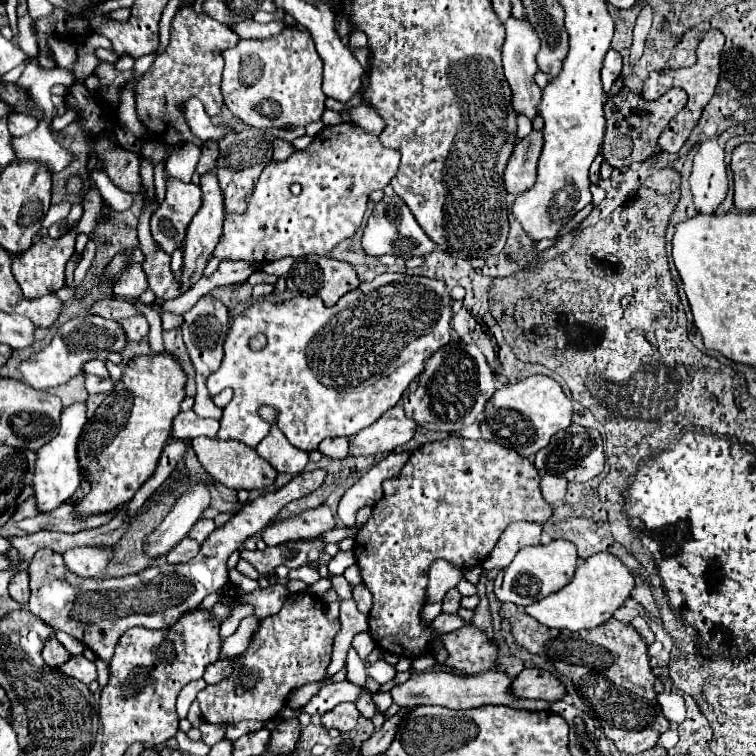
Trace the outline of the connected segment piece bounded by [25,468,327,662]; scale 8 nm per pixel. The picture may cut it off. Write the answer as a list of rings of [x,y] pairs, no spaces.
[[[307,470],[293,480],[265,496],[259,496],[253,502],[247,502],[239,514],[235,514],[225,526],[217,528],[203,544],[199,556],[185,564],[155,564],[145,568],[135,576],[123,578],[81,578],[71,574],[63,564],[63,556],[53,550],[39,550],[29,564],[31,578],[31,596],[25,608],[41,618],[55,630],[61,630],[89,650],[95,652],[99,660],[109,662],[113,658],[115,644],[119,636],[133,626],[145,626],[153,630],[167,628],[173,624],[185,610],[197,608],[203,598],[215,590],[219,590],[227,582],[227,558],[231,552],[239,550],[247,538],[257,534],[267,526],[267,522],[291,500],[311,494],[325,482],[327,470]]]

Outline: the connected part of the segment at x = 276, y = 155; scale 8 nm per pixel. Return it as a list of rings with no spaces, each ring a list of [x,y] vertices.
[[[275,140],[273,144],[275,144],[275,152],[273,152],[273,160],[275,162],[287,160],[291,154],[295,154],[295,148],[289,142],[285,142],[285,140]]]

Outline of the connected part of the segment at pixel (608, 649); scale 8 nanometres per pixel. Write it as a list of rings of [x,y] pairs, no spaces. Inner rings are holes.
[[[503,604],[501,616],[511,622],[513,636],[523,648],[547,656],[557,672],[573,680],[589,712],[601,722],[605,736],[615,742],[619,752],[639,754],[651,750],[657,746],[659,736],[671,728],[657,702],[657,678],[651,672],[647,642],[631,624],[611,618],[591,630],[555,630],[539,624],[513,604]]]

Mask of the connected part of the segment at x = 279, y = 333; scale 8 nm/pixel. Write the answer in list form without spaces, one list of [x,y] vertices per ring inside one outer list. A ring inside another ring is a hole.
[[[381,274],[377,276],[373,282],[361,282],[359,288],[355,288],[353,292],[349,292],[347,296],[343,296],[335,306],[327,308],[323,306],[323,302],[317,298],[317,296],[297,296],[297,298],[291,298],[291,300],[285,300],[285,302],[269,302],[269,300],[253,300],[251,306],[247,306],[241,314],[237,314],[233,318],[233,324],[229,328],[229,334],[227,334],[227,340],[225,340],[225,356],[223,356],[223,362],[219,366],[219,370],[215,370],[213,374],[209,374],[207,378],[207,390],[211,396],[219,394],[223,388],[231,388],[233,390],[233,400],[223,408],[223,416],[221,416],[221,428],[217,432],[217,440],[237,440],[237,442],[243,442],[251,448],[255,448],[267,434],[269,434],[269,424],[263,422],[257,414],[257,408],[261,404],[269,404],[277,410],[277,428],[285,434],[285,438],[299,450],[303,452],[313,452],[319,448],[319,444],[325,440],[325,438],[337,438],[337,436],[353,436],[357,434],[359,430],[367,428],[369,424],[373,424],[379,416],[383,416],[383,412],[387,412],[389,408],[393,408],[399,398],[405,394],[405,390],[409,388],[409,384],[423,372],[425,368],[425,360],[437,352],[439,348],[443,348],[449,340],[451,340],[451,318],[453,318],[453,312],[451,312],[451,296],[449,296],[449,290],[445,286],[445,282],[441,280],[435,280],[435,278],[427,278],[427,276],[409,276],[409,274]],[[255,334],[265,334],[267,336],[267,346],[261,350],[261,352],[251,352],[249,348],[249,338],[255,336]]]

